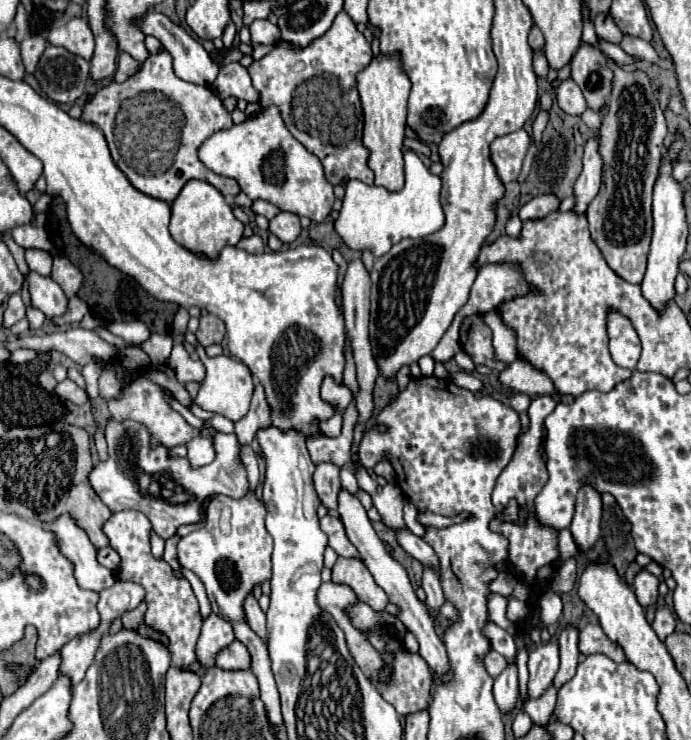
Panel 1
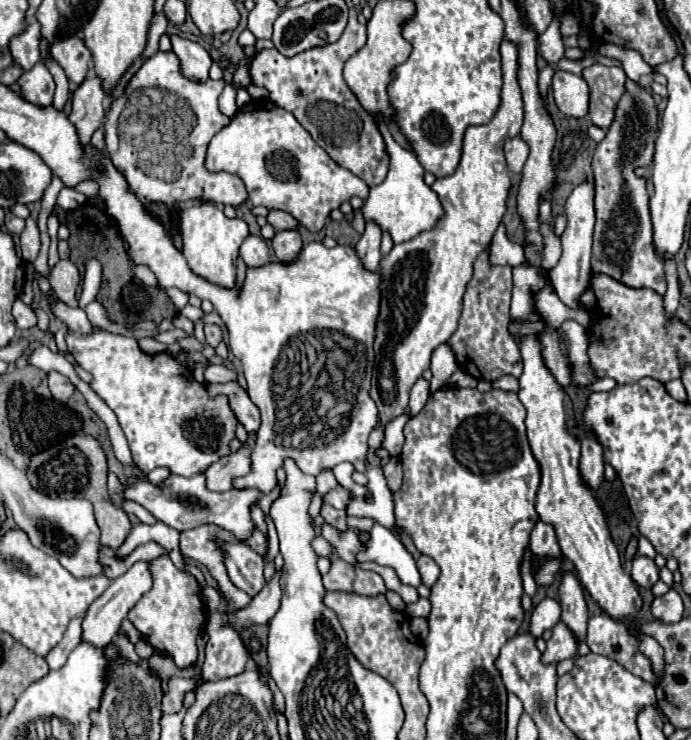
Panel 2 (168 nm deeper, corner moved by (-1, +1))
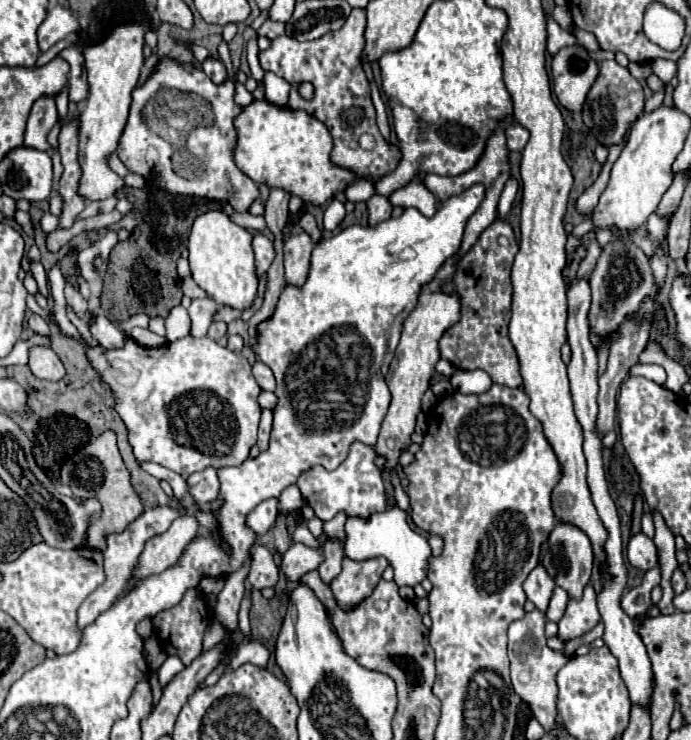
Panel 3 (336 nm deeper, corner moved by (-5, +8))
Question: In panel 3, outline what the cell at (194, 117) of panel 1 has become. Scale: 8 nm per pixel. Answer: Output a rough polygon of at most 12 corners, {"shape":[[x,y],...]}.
{"shape":[[159,62],[117,154],[171,194],[247,212],[235,84]]}

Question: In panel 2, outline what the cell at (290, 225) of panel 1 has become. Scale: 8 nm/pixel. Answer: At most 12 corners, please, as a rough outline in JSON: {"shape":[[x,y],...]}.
{"shape":[[295,229],[277,231],[273,251],[277,261],[289,263],[303,247]]}

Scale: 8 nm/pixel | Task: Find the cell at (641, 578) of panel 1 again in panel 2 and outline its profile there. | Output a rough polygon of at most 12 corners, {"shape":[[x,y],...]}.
{"shape":[[637,555],[631,577],[639,587],[651,589],[659,581],[653,559]]}

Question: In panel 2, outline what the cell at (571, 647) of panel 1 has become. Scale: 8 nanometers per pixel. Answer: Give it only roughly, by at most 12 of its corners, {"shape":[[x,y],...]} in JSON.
{"shape":[[565,573],[561,621],[583,643],[589,619],[583,587]]}

